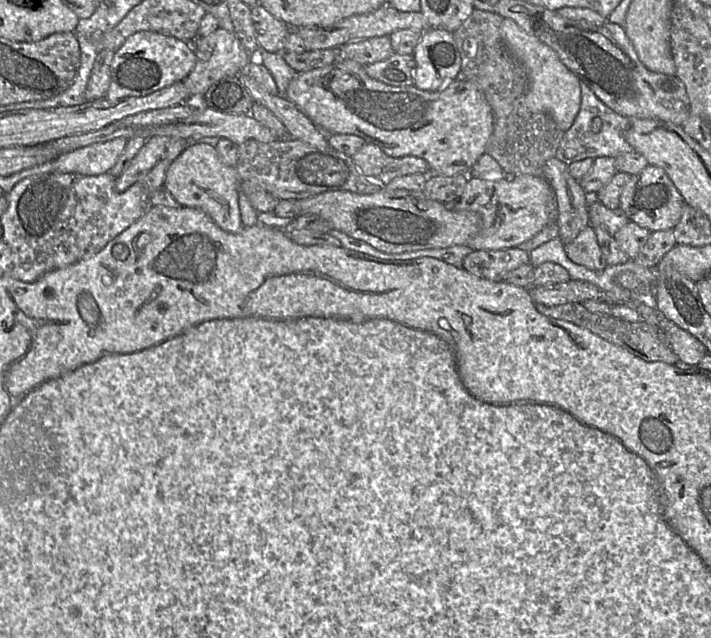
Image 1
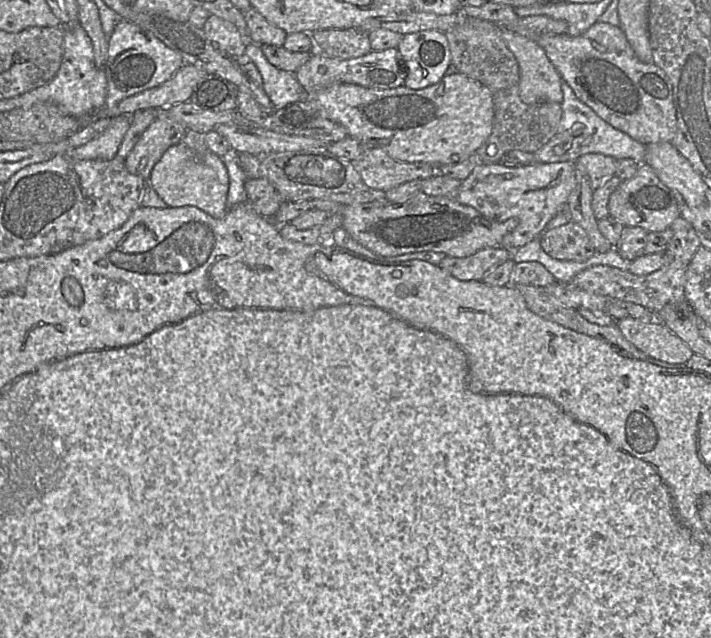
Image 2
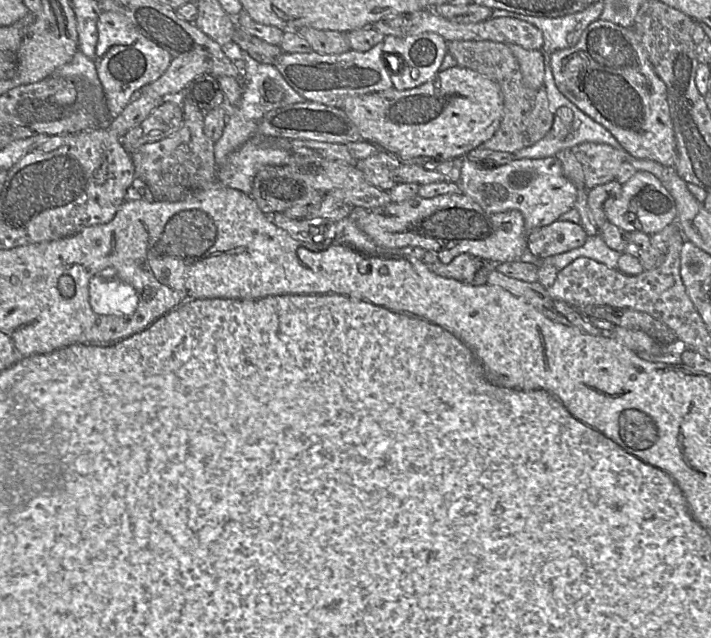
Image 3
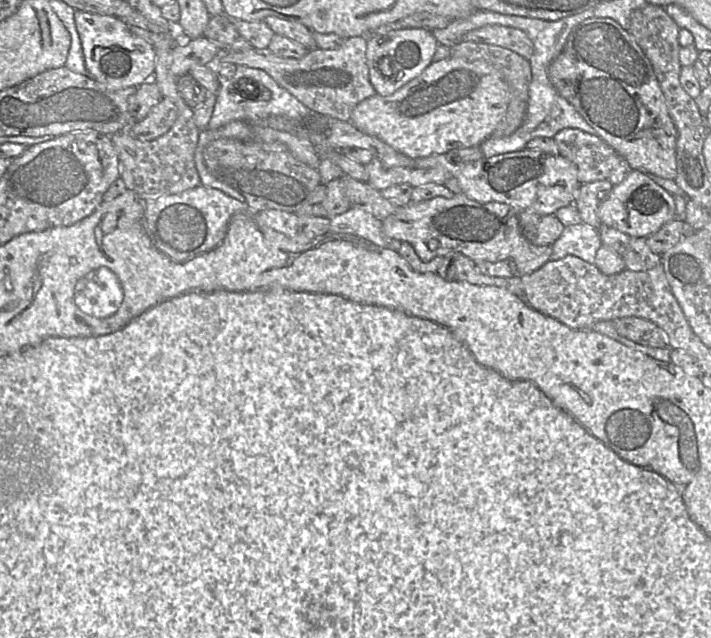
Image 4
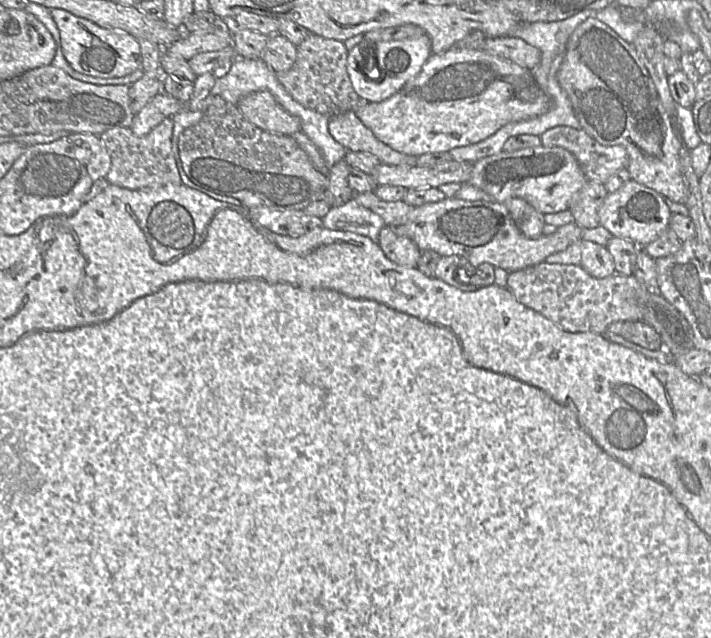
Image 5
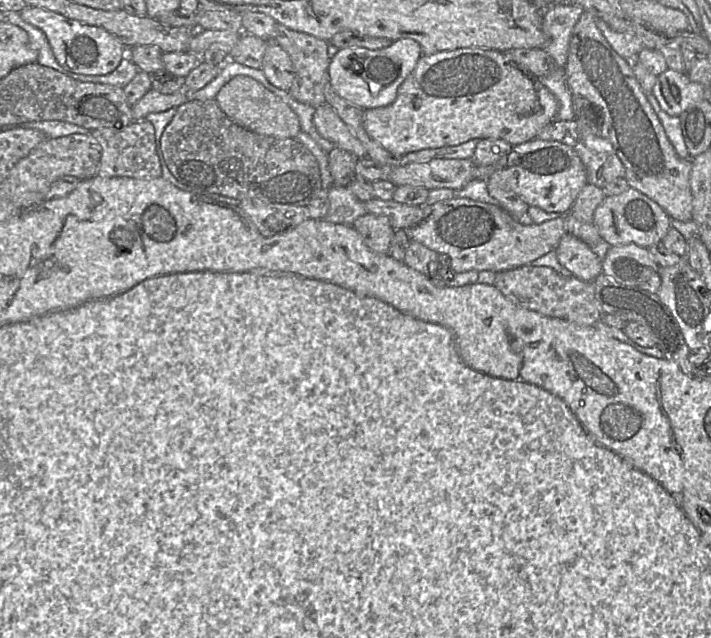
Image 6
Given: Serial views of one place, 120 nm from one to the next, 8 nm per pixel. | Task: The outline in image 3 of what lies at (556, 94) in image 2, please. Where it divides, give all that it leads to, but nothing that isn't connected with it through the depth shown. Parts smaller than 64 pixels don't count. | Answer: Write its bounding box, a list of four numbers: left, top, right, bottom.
[507,44,545,89]

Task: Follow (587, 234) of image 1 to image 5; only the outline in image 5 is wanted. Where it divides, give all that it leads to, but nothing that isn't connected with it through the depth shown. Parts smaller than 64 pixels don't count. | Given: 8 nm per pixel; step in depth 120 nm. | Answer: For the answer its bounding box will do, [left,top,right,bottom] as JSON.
[504,197,548,238]

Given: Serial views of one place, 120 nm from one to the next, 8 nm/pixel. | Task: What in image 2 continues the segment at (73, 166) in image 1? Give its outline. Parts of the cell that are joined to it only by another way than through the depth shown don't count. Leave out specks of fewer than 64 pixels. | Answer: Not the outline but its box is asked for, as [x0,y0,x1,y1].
[67,115,131,160]

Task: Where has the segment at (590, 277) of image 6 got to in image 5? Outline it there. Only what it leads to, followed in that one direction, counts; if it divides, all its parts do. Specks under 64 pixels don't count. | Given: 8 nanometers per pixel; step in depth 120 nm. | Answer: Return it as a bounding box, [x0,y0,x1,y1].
[580,240,615,278]

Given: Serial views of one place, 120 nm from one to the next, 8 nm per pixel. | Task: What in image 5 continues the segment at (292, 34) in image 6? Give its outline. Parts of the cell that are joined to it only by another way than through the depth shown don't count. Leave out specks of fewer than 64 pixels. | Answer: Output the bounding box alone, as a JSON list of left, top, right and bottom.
[275,34,362,117]

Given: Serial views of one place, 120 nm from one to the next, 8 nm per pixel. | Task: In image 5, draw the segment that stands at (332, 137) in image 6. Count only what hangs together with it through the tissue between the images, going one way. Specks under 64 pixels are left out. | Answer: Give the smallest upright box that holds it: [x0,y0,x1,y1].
[328,111,421,166]

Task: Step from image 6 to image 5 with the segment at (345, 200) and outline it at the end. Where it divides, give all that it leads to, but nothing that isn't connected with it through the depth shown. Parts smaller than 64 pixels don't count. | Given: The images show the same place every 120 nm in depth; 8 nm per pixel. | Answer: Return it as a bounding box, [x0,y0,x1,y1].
[322,198,384,242]

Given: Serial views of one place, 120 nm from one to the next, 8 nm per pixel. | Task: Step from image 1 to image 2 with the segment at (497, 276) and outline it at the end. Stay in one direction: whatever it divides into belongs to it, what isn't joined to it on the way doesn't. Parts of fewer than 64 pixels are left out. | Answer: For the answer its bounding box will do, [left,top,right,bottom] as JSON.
[438,247,514,280]

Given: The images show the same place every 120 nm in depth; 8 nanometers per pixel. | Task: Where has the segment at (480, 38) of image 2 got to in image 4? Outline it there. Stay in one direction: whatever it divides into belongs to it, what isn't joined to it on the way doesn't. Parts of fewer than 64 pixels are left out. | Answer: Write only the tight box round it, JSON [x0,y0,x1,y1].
[450,41,532,138]

